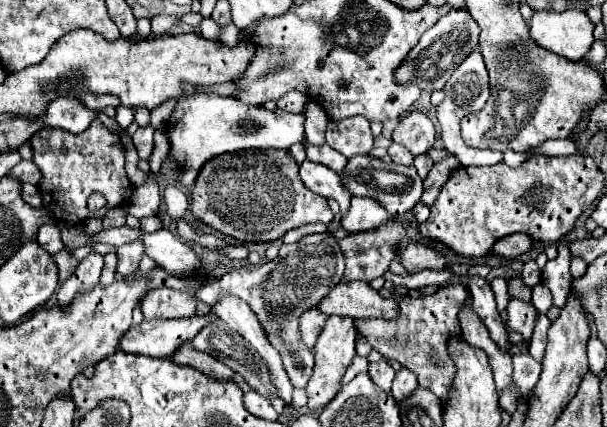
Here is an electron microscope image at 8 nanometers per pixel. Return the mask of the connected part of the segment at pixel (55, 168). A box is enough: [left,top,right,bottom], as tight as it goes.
[31,120,133,224]

